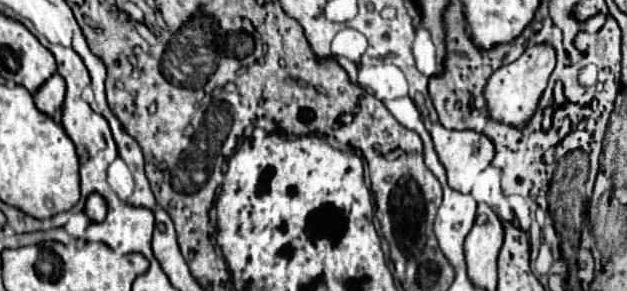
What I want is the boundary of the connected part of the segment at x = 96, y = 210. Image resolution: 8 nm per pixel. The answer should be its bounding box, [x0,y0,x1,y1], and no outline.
[84,193,106,223]

